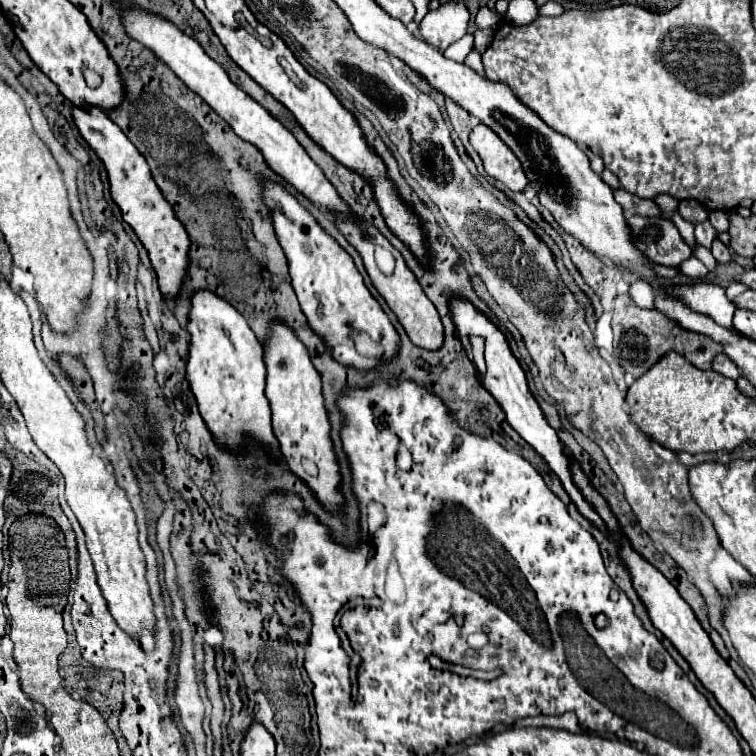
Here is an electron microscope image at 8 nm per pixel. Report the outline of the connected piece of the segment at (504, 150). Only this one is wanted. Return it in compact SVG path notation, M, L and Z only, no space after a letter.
M477 124L469 134L469 142L481 156L489 176L503 182L513 192L521 192L527 186L521 162L517 162L517 156L501 142L501 138L497 138L497 134L493 134L493 130L485 124Z

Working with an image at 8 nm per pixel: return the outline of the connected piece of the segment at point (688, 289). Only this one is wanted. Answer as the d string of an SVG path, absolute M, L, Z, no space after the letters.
M695 284L695 286L675 286L677 296L681 296L691 310L709 314L721 326L733 326L735 306L725 296L725 290L717 284Z

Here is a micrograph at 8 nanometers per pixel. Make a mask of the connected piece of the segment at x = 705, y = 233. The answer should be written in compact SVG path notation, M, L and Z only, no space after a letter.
M709 220L695 224L695 240L697 240L701 246L709 248L709 246L711 246L711 242L713 242L716 237L717 232L712 227Z

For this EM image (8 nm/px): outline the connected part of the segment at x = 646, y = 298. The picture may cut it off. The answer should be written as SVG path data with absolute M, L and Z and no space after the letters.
M633 282L631 288L629 288L629 294L633 298L633 302L641 308L653 308L653 292L649 290L649 284L647 282Z

